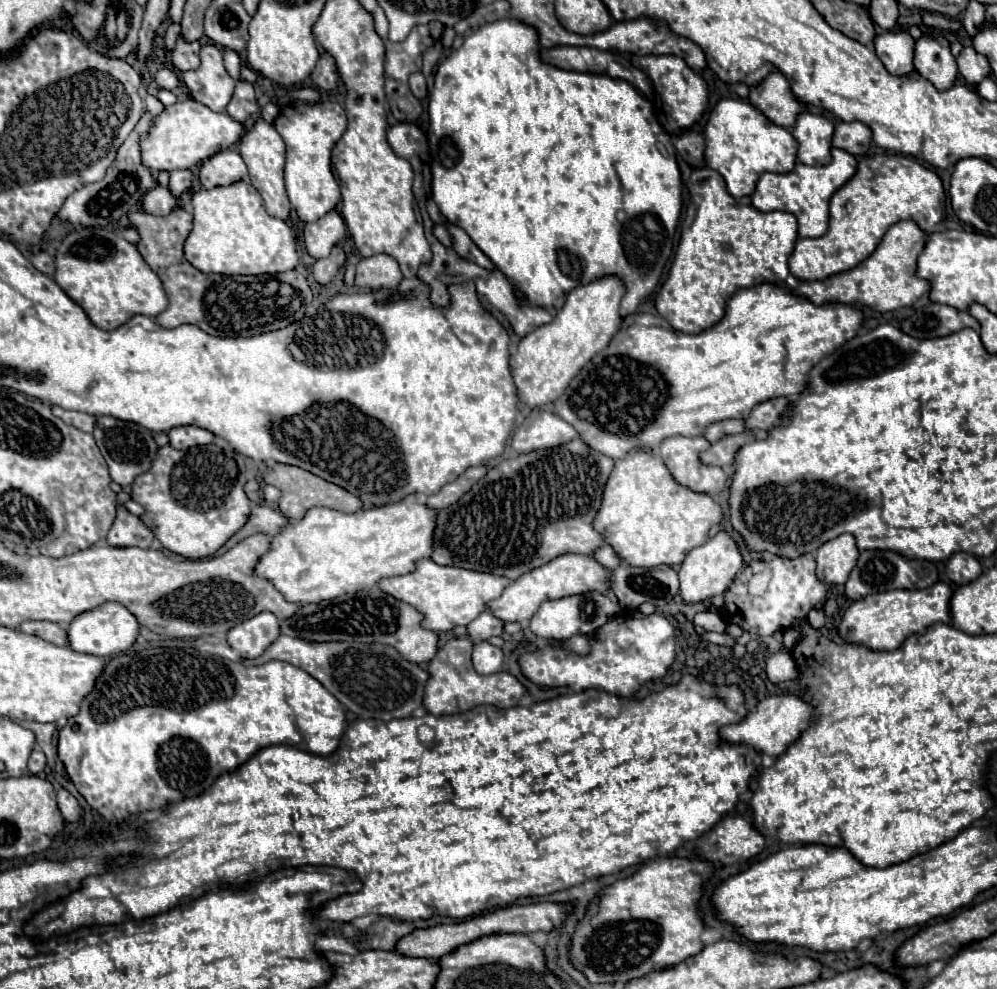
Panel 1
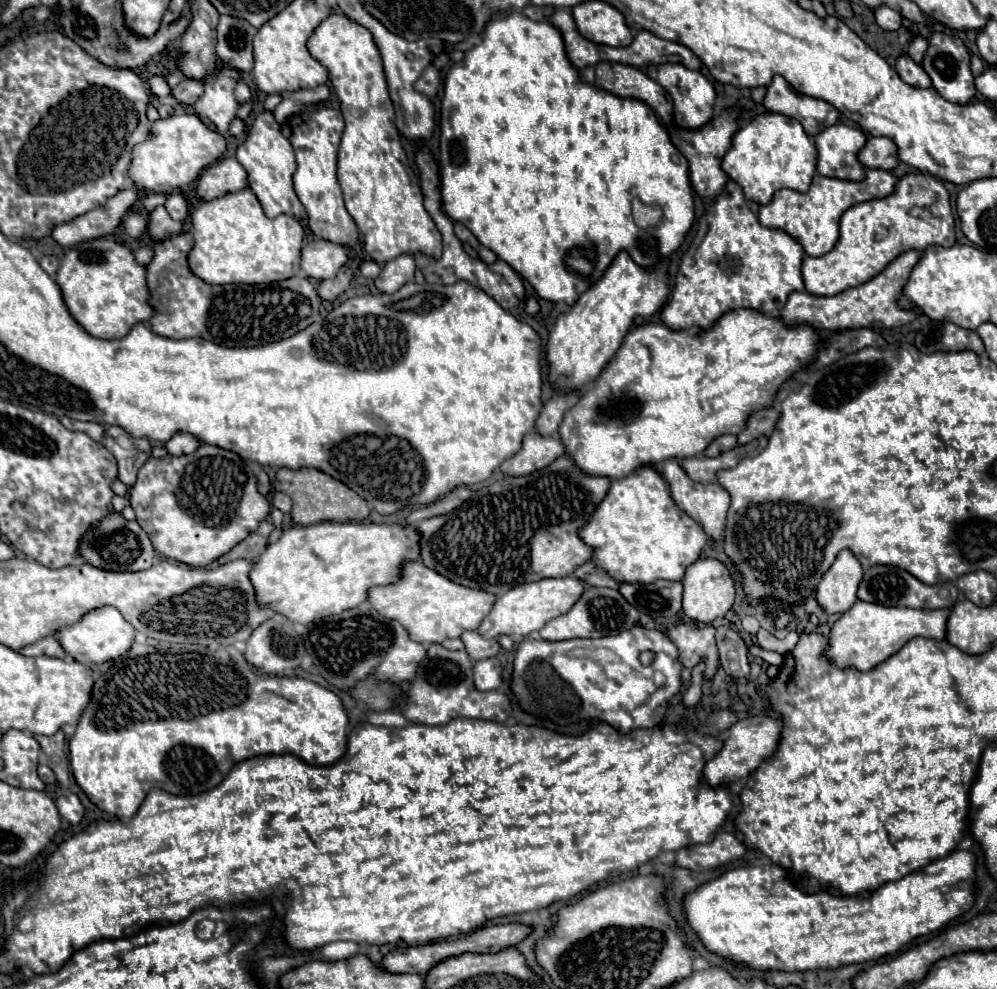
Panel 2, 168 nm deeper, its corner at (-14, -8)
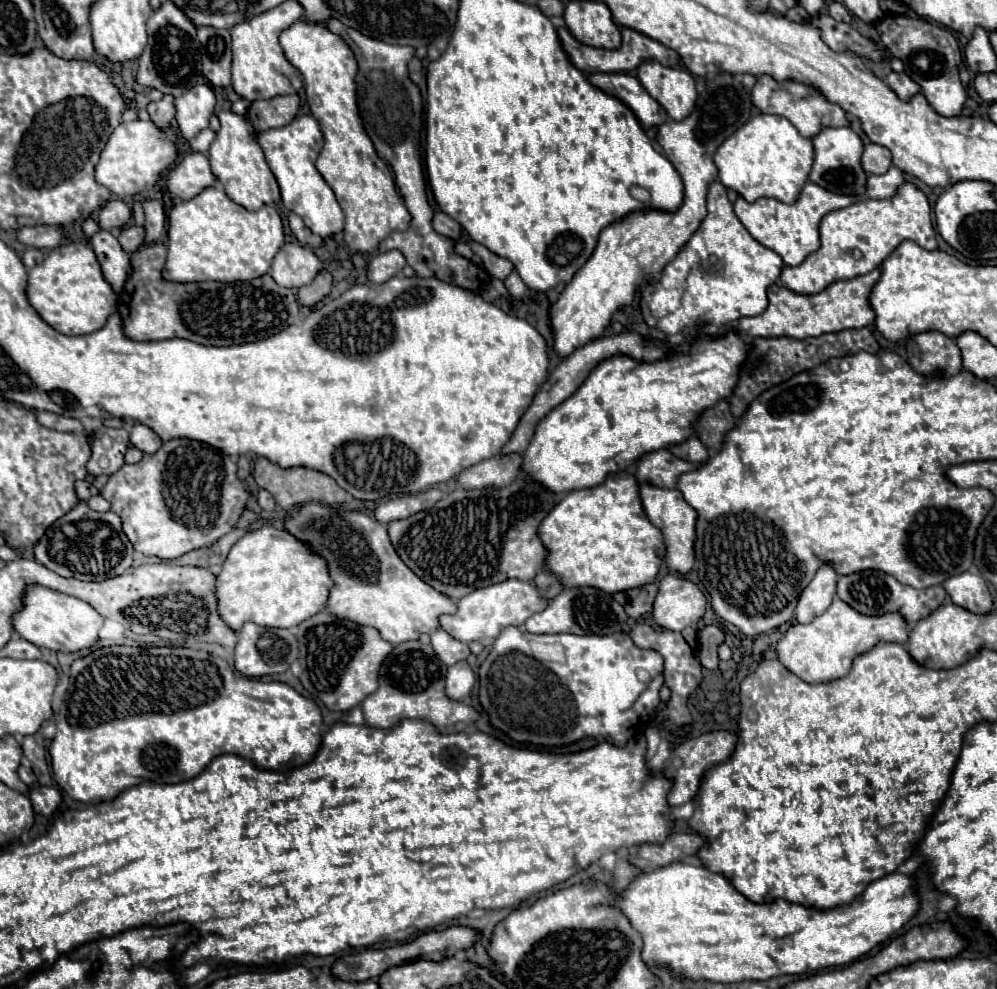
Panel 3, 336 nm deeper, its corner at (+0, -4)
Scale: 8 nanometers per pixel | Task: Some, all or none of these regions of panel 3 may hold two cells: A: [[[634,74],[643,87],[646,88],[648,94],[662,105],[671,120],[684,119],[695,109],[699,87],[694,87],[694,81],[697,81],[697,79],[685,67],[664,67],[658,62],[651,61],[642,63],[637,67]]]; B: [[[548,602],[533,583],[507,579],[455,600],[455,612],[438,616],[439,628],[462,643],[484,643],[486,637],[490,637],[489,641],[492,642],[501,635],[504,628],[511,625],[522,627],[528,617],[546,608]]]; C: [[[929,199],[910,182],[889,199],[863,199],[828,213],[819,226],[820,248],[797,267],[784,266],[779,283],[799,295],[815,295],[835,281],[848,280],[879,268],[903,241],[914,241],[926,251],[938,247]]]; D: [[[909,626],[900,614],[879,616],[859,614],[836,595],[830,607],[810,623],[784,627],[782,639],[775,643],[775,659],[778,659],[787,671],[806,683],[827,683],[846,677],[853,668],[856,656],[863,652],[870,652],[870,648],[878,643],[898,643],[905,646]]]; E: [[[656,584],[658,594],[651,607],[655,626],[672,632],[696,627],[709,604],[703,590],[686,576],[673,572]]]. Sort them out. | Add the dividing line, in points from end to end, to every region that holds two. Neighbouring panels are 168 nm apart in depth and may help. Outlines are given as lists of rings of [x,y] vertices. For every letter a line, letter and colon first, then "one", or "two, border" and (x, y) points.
A: one
B: one
C: one
D: one
E: one

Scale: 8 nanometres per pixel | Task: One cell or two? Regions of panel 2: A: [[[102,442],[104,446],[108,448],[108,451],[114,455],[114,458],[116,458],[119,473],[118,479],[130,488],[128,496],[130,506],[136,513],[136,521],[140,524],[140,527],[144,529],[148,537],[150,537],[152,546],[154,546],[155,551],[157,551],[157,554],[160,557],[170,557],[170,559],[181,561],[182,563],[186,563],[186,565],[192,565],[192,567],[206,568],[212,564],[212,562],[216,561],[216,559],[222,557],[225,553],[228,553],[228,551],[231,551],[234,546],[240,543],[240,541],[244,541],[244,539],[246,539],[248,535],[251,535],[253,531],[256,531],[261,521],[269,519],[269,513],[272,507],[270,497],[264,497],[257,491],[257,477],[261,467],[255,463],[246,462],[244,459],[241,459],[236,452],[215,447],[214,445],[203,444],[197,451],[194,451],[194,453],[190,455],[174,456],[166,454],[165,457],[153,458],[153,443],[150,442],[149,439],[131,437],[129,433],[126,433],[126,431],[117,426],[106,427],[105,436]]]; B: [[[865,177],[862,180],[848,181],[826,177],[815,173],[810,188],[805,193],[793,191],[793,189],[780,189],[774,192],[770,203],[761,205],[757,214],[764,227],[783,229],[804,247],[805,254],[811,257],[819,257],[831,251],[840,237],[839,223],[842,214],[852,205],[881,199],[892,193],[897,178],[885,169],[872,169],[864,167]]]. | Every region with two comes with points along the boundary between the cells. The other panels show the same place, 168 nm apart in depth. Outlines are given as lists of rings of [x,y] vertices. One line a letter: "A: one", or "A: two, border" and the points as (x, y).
A: two, border (152, 458), (139, 469), (136, 480), (130, 488)
B: one

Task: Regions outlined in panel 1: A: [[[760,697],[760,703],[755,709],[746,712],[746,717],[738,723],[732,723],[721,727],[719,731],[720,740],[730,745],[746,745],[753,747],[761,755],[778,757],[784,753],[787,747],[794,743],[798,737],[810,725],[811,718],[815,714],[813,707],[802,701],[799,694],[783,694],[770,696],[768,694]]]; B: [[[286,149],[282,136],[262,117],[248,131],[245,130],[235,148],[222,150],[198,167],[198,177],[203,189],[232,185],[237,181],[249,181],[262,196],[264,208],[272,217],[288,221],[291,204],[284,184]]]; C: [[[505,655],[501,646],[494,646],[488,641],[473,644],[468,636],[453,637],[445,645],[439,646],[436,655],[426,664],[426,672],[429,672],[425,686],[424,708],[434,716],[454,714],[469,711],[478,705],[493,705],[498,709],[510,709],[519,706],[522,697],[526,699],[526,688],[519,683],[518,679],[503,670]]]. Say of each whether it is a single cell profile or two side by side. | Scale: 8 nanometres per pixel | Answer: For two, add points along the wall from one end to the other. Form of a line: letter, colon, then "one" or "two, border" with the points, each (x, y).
A: one
B: two, border (236, 147), (237, 153), (245, 164), (248, 180)
C: two, border (473, 644), (470, 659), (473, 668), (479, 674), (491, 674), (502, 670)

